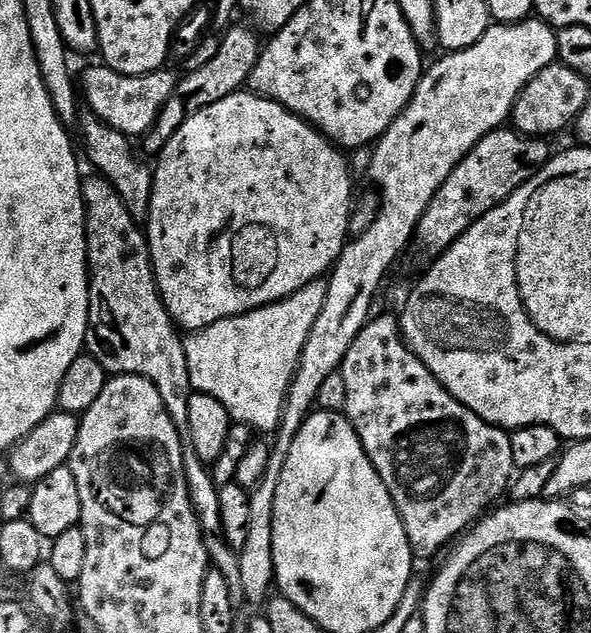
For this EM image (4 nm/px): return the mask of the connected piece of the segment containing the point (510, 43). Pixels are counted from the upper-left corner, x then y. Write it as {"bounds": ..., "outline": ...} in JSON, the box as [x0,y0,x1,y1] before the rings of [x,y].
{"bounds":[238,18,557,605],"outline":[[[539,18],[520,20],[516,24],[493,23],[486,34],[474,42],[474,46],[441,55],[437,64],[427,65],[406,110],[398,114],[396,121],[372,148],[374,162],[370,176],[380,187],[379,207],[368,229],[345,244],[327,277],[326,302],[322,302],[322,311],[300,355],[300,364],[292,379],[288,400],[284,403],[272,457],[266,474],[251,493],[250,534],[246,534],[246,546],[238,552],[238,586],[244,590],[244,596],[250,603],[263,605],[274,592],[274,494],[298,430],[302,430],[317,407],[316,399],[326,378],[343,369],[346,354],[350,354],[350,346],[354,346],[354,338],[358,338],[373,315],[372,303],[388,271],[407,250],[408,244],[410,248],[424,211],[446,178],[450,178],[454,169],[464,161],[464,155],[478,141],[497,131],[503,125],[500,123],[511,117],[516,99],[530,81],[539,72],[557,63],[556,33],[553,25]]]}

